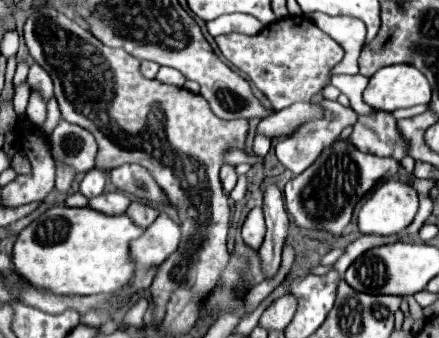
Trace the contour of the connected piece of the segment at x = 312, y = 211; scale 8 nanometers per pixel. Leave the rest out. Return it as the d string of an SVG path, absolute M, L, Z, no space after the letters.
M336 140L330 148L322 150L322 154L310 168L306 168L286 184L286 210L296 226L340 238L350 224L356 202L380 180L394 176L398 166L400 164L392 158L378 158L356 150L356 146L348 144L348 140Z

